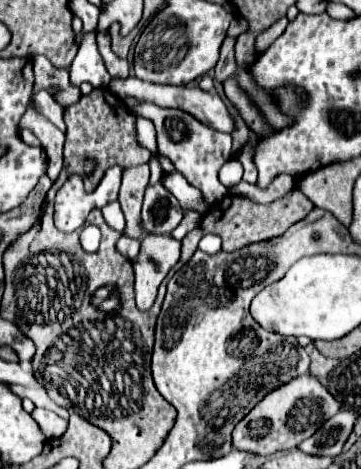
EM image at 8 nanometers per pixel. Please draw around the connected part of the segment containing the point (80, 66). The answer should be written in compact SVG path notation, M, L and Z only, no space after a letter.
M95 34L85 36L83 48L79 48L69 72L71 72L71 82L75 86L79 86L81 82L89 82L95 88L107 88L107 82L111 80L111 74L107 72L107 68L103 64L103 58L97 50Z

